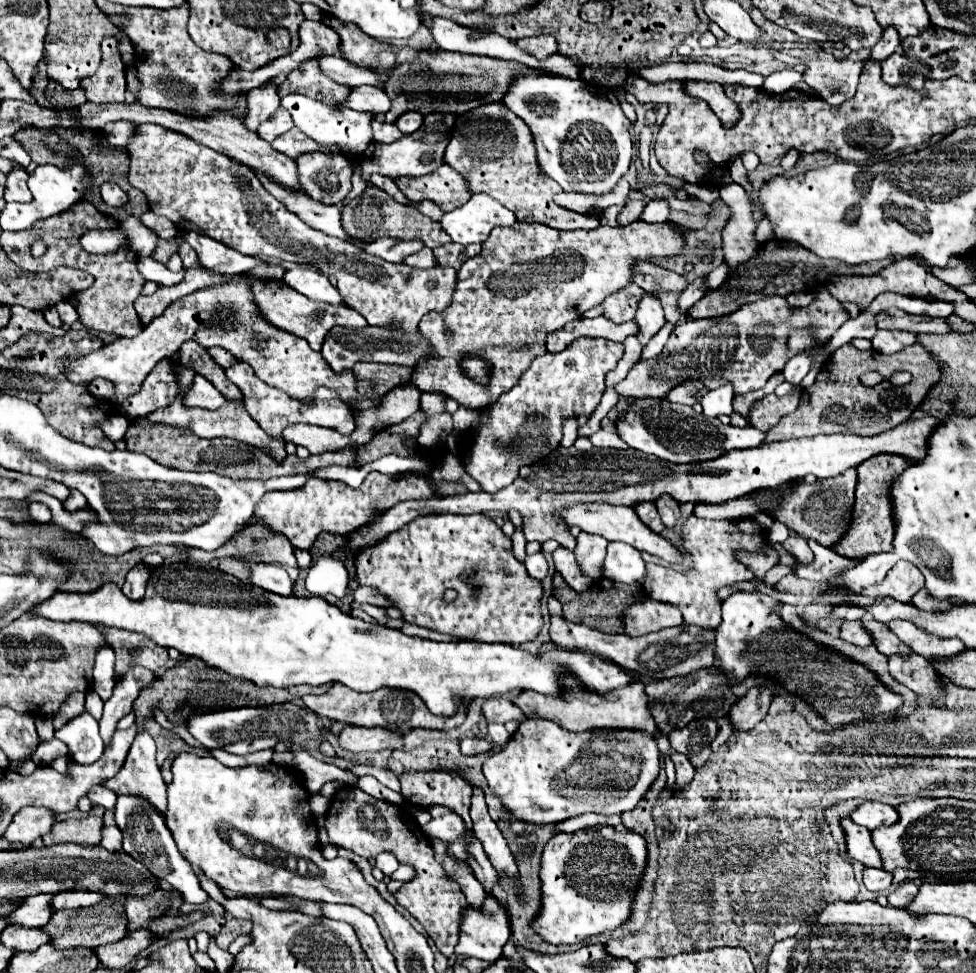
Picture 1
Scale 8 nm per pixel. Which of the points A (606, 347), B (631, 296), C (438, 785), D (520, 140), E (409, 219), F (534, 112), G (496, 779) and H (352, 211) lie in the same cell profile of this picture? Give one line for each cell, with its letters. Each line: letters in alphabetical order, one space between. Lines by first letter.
A
B
C
D
E H
F
G

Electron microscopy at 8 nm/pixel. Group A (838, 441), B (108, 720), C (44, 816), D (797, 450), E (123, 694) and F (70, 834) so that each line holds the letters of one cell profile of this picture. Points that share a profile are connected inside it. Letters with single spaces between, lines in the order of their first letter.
A D
B E
C
F

